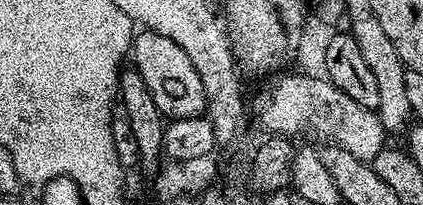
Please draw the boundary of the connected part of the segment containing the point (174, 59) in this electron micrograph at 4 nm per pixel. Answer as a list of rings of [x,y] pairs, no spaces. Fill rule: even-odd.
[[[142,29],[133,40],[131,62],[139,76],[143,76],[151,96],[155,96],[155,104],[166,119],[193,118],[205,110],[203,80],[199,80],[199,72],[195,72],[187,52],[183,52],[175,40],[167,40],[167,36],[159,36],[159,32]]]

